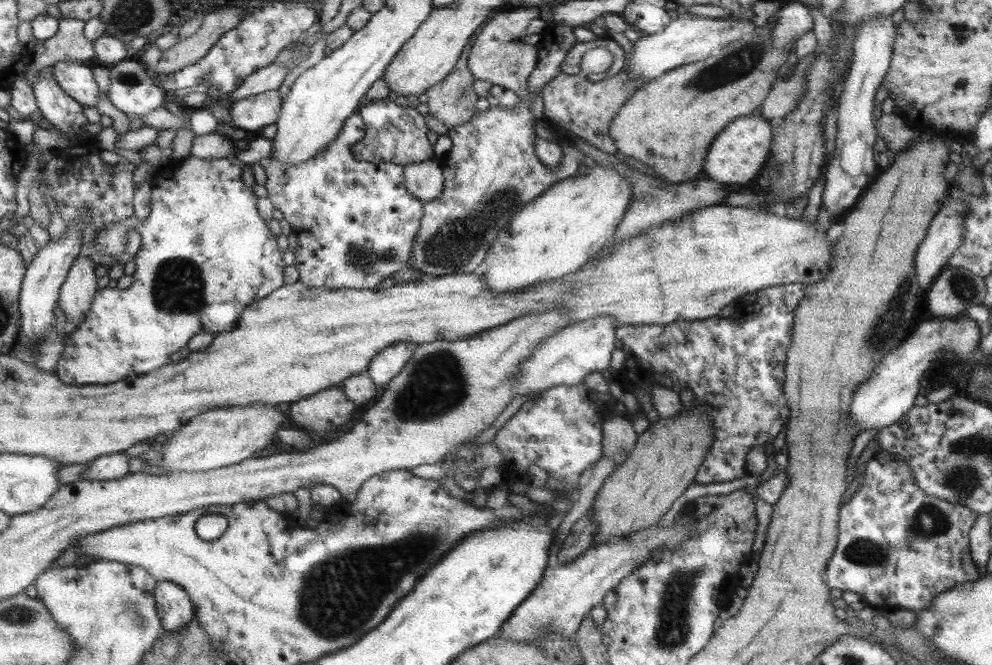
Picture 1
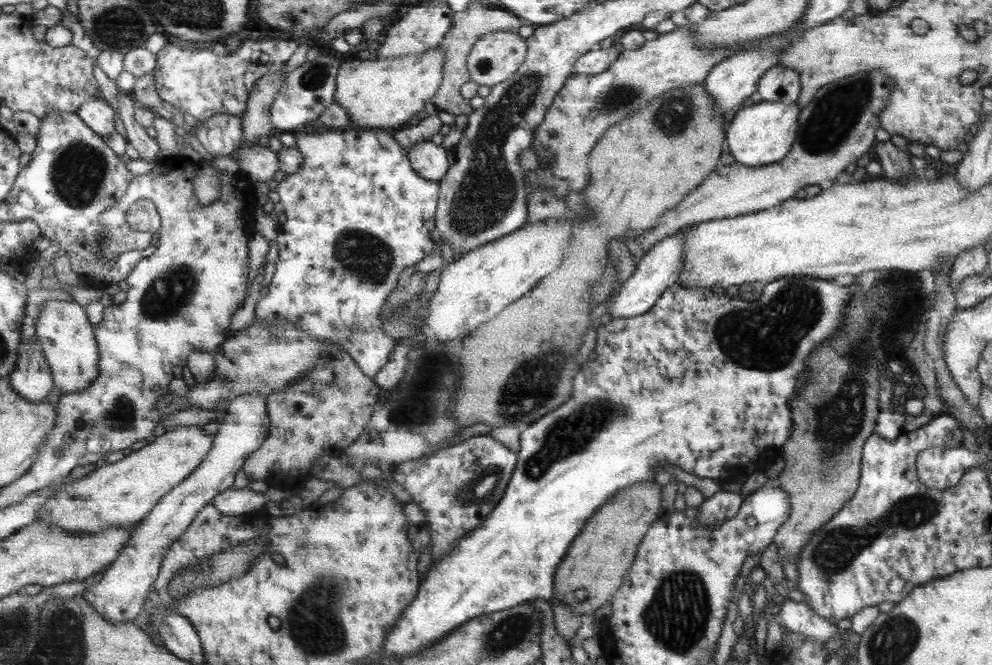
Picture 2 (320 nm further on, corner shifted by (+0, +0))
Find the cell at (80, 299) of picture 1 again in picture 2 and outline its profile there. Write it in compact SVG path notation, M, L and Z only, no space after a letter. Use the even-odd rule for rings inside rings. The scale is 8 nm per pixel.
M43 302L36 327L36 338L44 348L44 355L48 357L53 380L61 396L89 388L100 376L101 353L96 339L96 327L91 324L84 306L77 302Z

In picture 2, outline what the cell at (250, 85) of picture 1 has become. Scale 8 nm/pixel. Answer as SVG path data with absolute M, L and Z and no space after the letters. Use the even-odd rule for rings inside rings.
M218 114L198 124L195 135L206 151L215 158L234 157L243 142L242 117Z

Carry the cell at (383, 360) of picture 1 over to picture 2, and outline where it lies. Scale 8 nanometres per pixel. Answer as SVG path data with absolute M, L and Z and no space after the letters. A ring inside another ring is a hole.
M359 127L342 132L332 132L329 129L318 135L315 133L305 135L305 133L298 131L296 138L297 148L305 155L306 161L297 174L287 174L287 179L280 182L276 189L279 194L279 201L284 207L286 221L281 224L281 233L278 237L279 254L275 260L276 271L271 284L268 286L268 293L256 304L254 321L256 319L277 320L278 316L284 316L285 320L292 320L294 324L299 324L300 328L303 328L311 336L316 336L321 340L335 340L336 344L340 344L356 360L359 369L375 380L379 372L389 364L393 349L396 347L396 340L393 336L388 335L384 329L384 322L382 321L384 306L396 291L401 272L407 270L407 267L418 266L421 261L437 251L437 246L439 246L439 242L431 240L431 233L437 229L436 214L440 204L442 186L439 181L422 177L412 167L408 150L393 136L393 132Z

